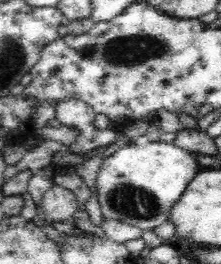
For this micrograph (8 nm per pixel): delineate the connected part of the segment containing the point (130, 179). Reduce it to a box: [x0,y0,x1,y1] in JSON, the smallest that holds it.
[97,141,198,230]

